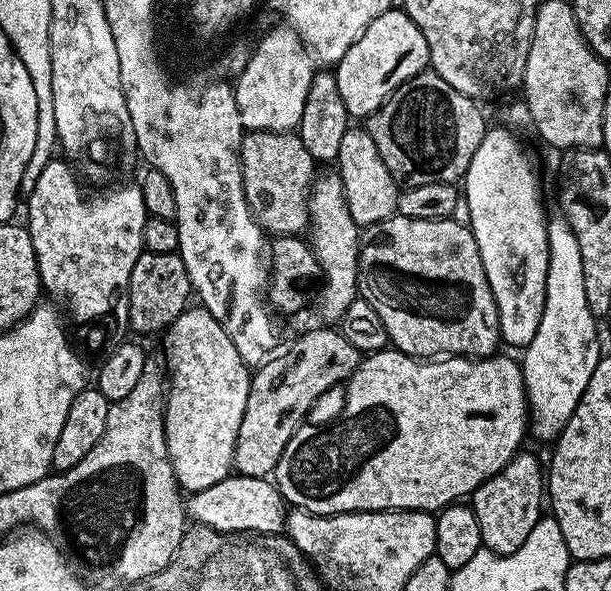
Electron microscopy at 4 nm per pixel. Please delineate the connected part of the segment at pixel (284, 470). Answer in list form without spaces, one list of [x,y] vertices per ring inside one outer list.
[[[386,349],[366,354],[359,366],[353,370],[344,384],[345,404],[341,407],[341,416],[330,427],[308,427],[302,425],[287,441],[283,457],[275,472],[277,490],[286,504],[294,508],[309,511],[313,515],[346,515],[348,511],[427,511],[436,513],[442,507],[472,496],[473,490],[495,473],[502,471],[522,450],[525,431],[530,430],[529,398],[525,396],[525,382],[520,362],[516,358],[508,359],[502,353],[488,357],[418,357],[405,355],[396,349]]]

